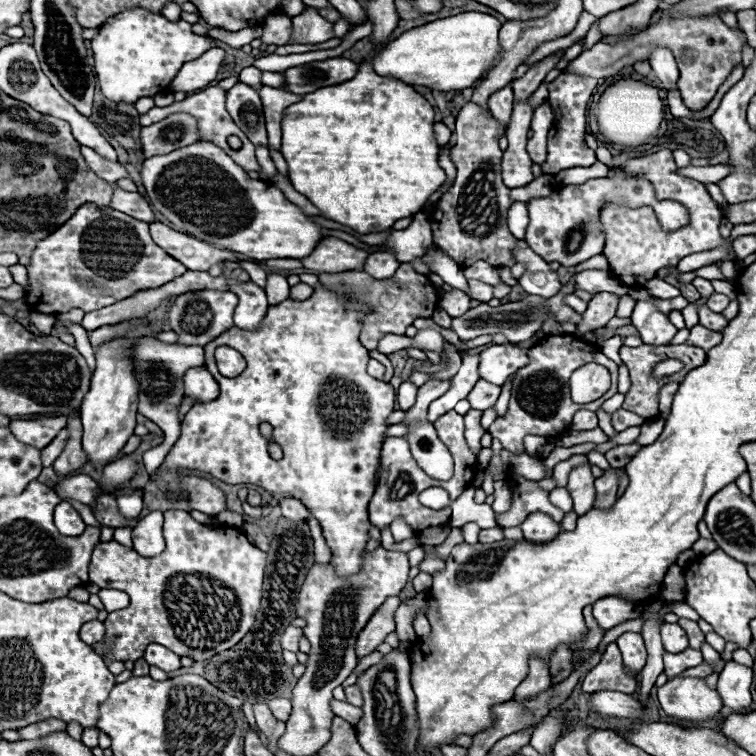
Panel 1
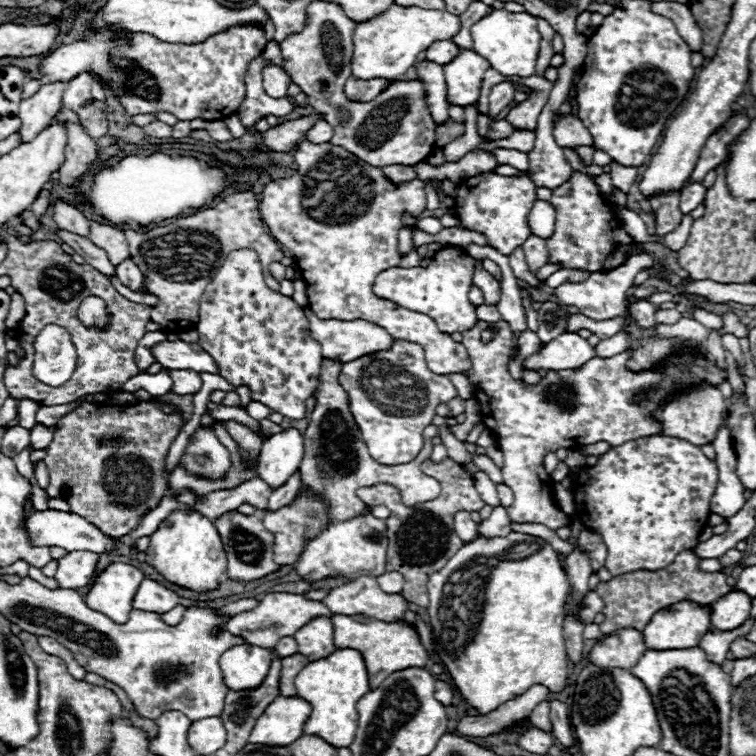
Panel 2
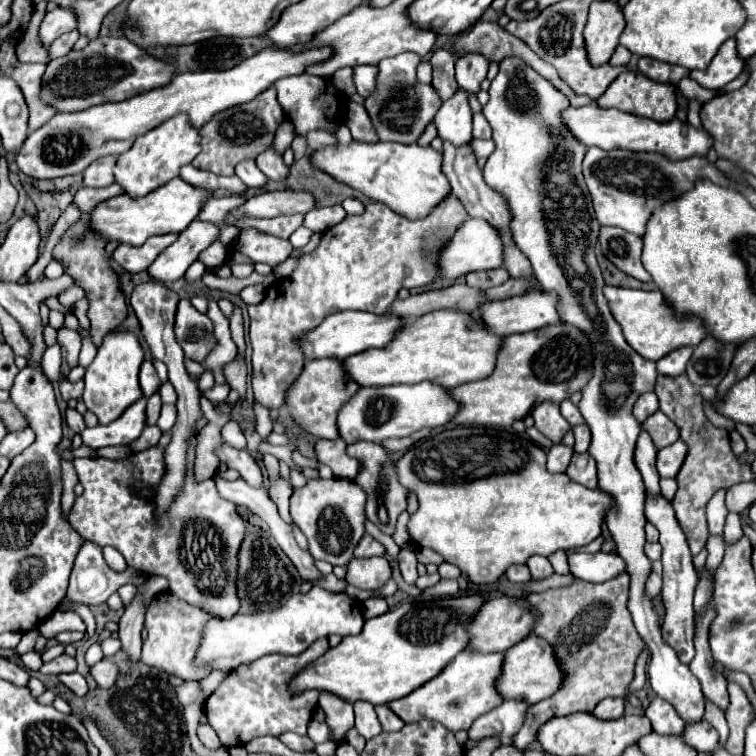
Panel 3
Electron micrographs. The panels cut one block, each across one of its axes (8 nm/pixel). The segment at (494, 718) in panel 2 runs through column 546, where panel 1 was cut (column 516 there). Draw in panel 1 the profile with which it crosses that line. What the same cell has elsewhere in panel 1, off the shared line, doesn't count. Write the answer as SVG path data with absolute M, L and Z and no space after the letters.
M532 656L530 658L530 670L526 680L516 688L514 698L516 700L526 700L526 698L534 698L536 694L544 692L548 688L548 684L552 684L552 676L550 676L550 666L538 658Z

